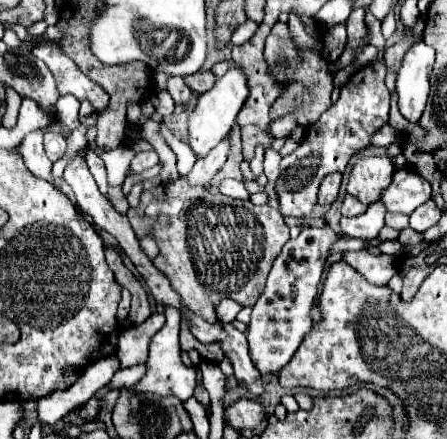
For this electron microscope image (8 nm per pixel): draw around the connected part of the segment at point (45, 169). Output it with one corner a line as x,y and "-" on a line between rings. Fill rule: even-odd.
33,131
33,133
29,133
29,135
21,141
21,147
19,147
19,149
23,151
23,159
25,159
27,169
29,169
35,177
41,177
41,179
49,181
51,185
59,187
59,181
53,179
53,175
51,175
53,163
47,159
45,149
43,149
43,131

